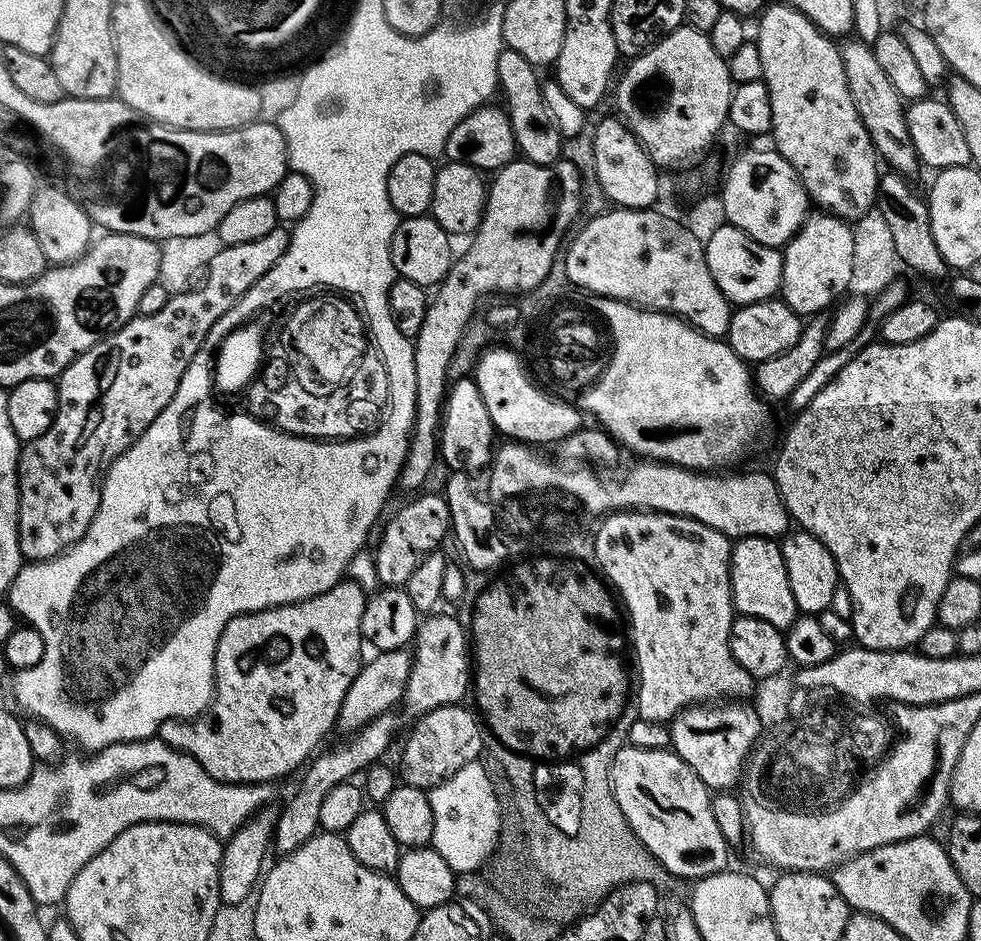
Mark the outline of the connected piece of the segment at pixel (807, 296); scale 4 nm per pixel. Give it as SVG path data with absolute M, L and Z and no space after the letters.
M809 215L796 237L782 249L784 273L779 295L801 318L831 309L849 291L854 257L853 225L839 216L820 215L824 216Z

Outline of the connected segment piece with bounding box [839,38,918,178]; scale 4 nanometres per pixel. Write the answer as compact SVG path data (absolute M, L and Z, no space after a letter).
M848 38L845 44L839 45L840 57L846 70L846 82L850 90L850 98L858 110L858 118L866 126L876 155L881 161L886 160L888 166L905 178L912 178L918 169L914 142L906 126L906 101L894 90L894 82L882 70L876 57L875 47L869 41L859 38Z

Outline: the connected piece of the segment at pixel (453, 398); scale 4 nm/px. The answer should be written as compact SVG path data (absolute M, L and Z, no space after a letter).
M457 379L449 387L444 401L439 459L443 463L445 460L452 467L451 471L456 474L477 474L476 472L480 471L483 473L490 464L492 436L494 437L494 429L490 422L490 414L486 410L486 402L482 402L475 379Z

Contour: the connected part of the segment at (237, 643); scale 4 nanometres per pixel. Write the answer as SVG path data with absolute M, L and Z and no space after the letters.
M345 578L314 598L230 618L216 647L216 679L210 711L199 718L164 720L158 739L174 750L185 752L199 762L206 774L227 784L277 782L296 767L299 769L321 747L324 735L336 728L342 698L346 698L350 682L361 670L360 627L365 599L366 592L351 578Z

